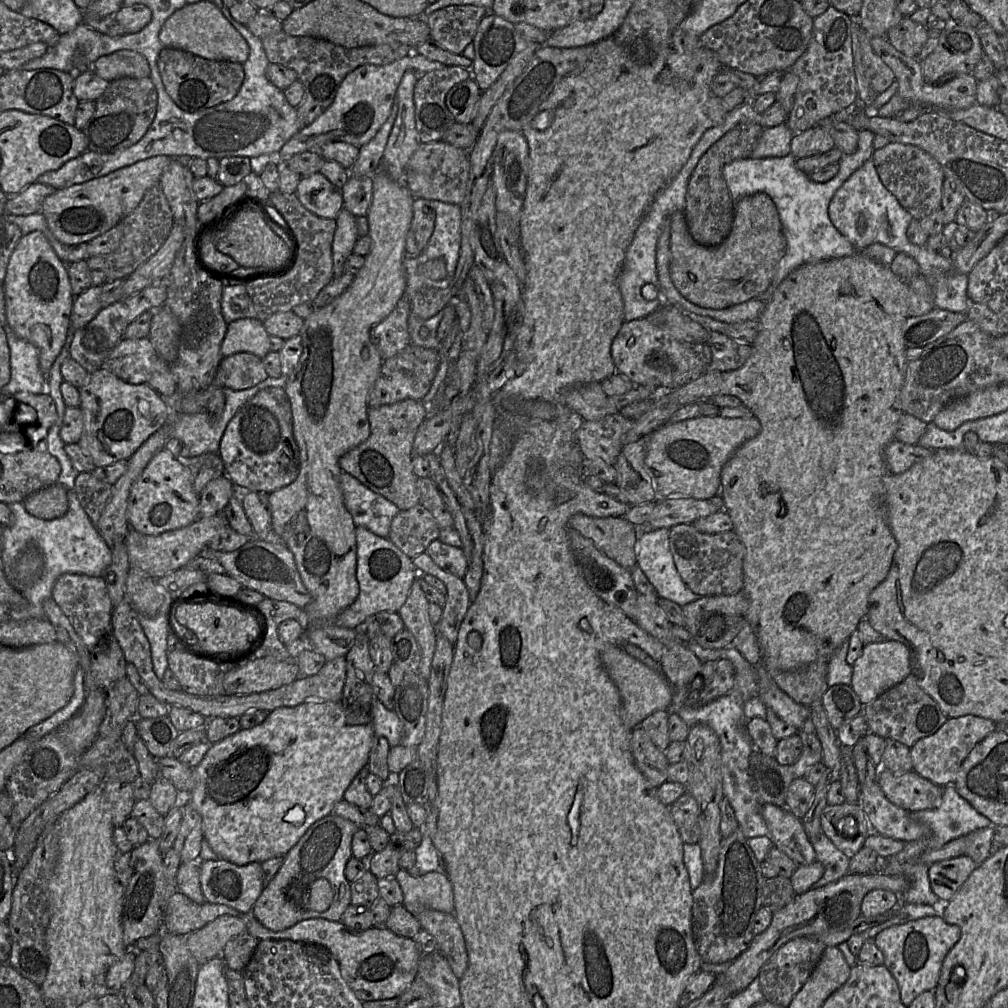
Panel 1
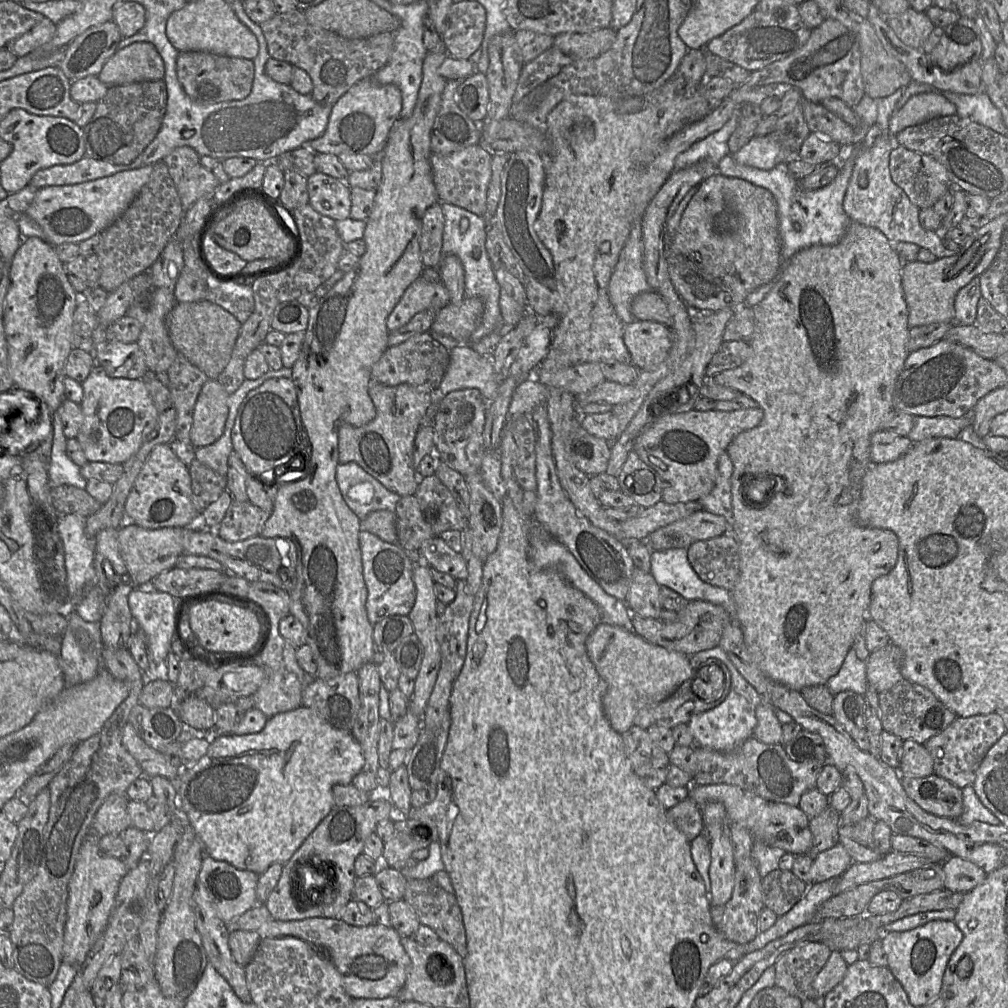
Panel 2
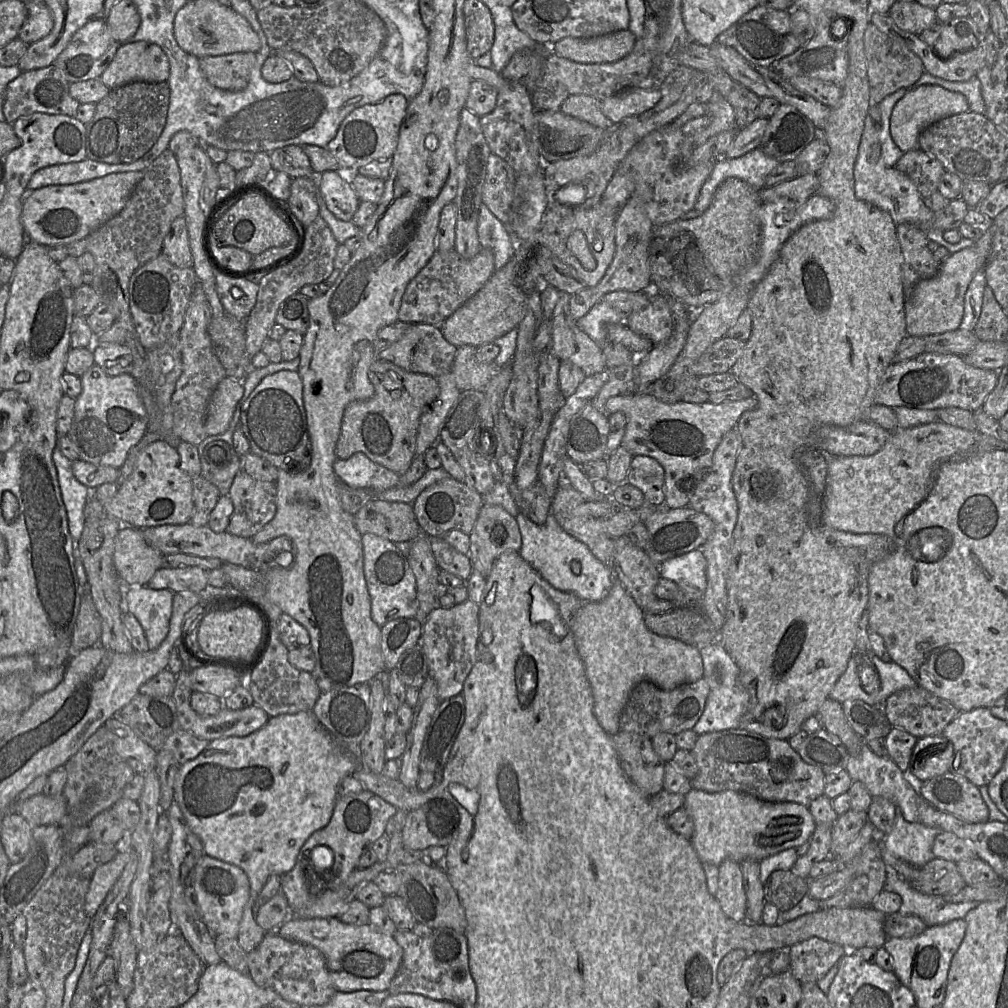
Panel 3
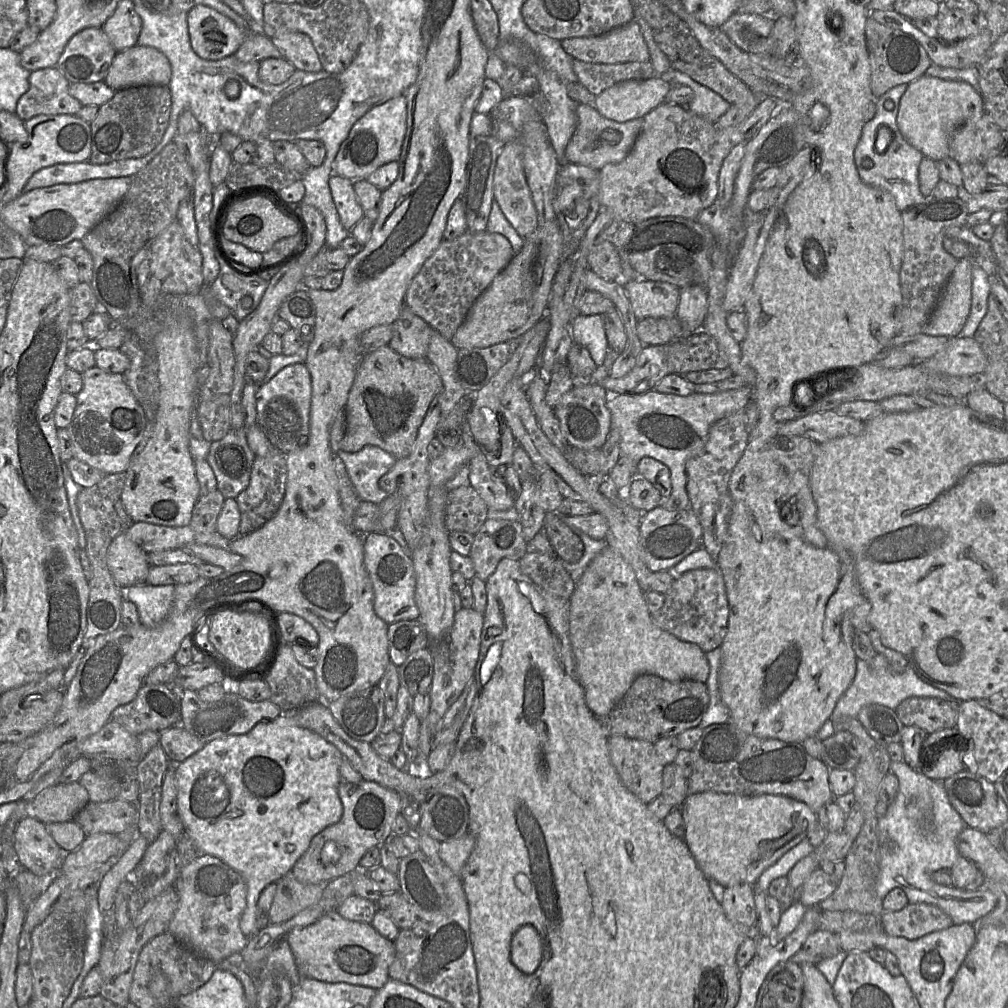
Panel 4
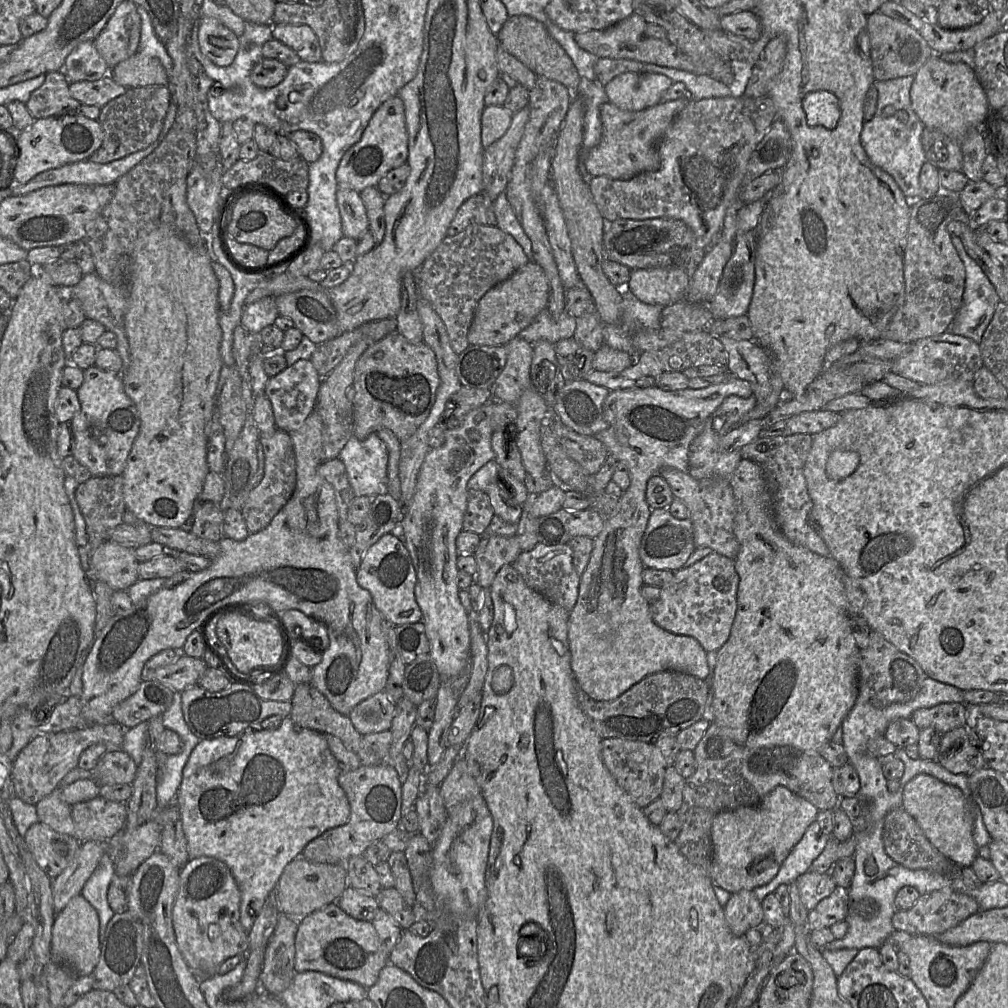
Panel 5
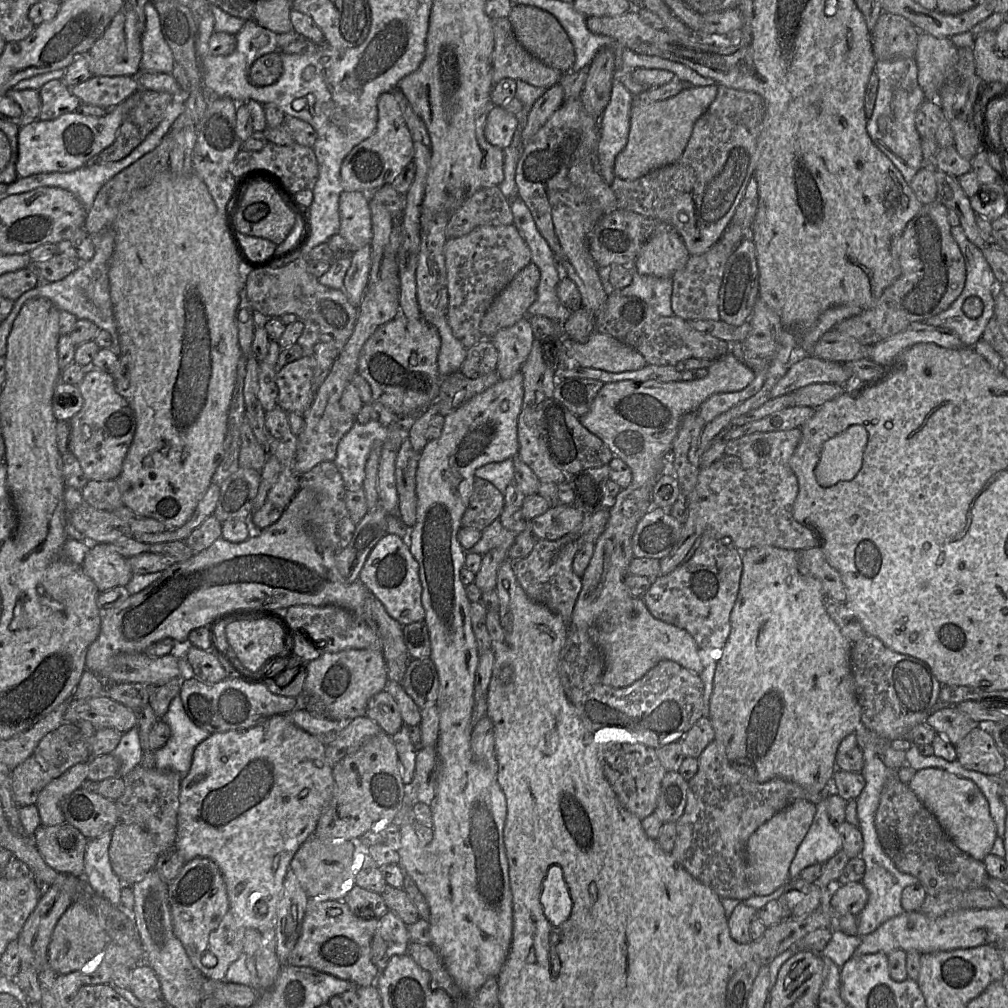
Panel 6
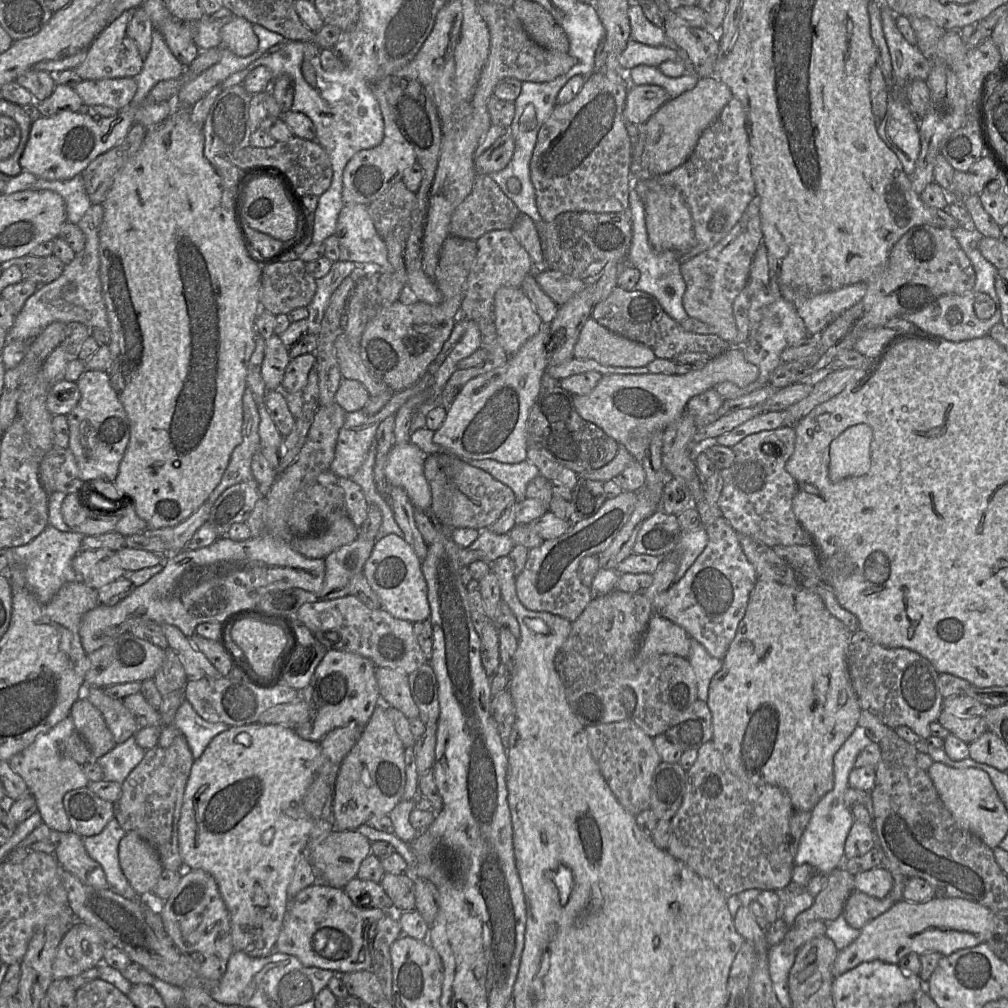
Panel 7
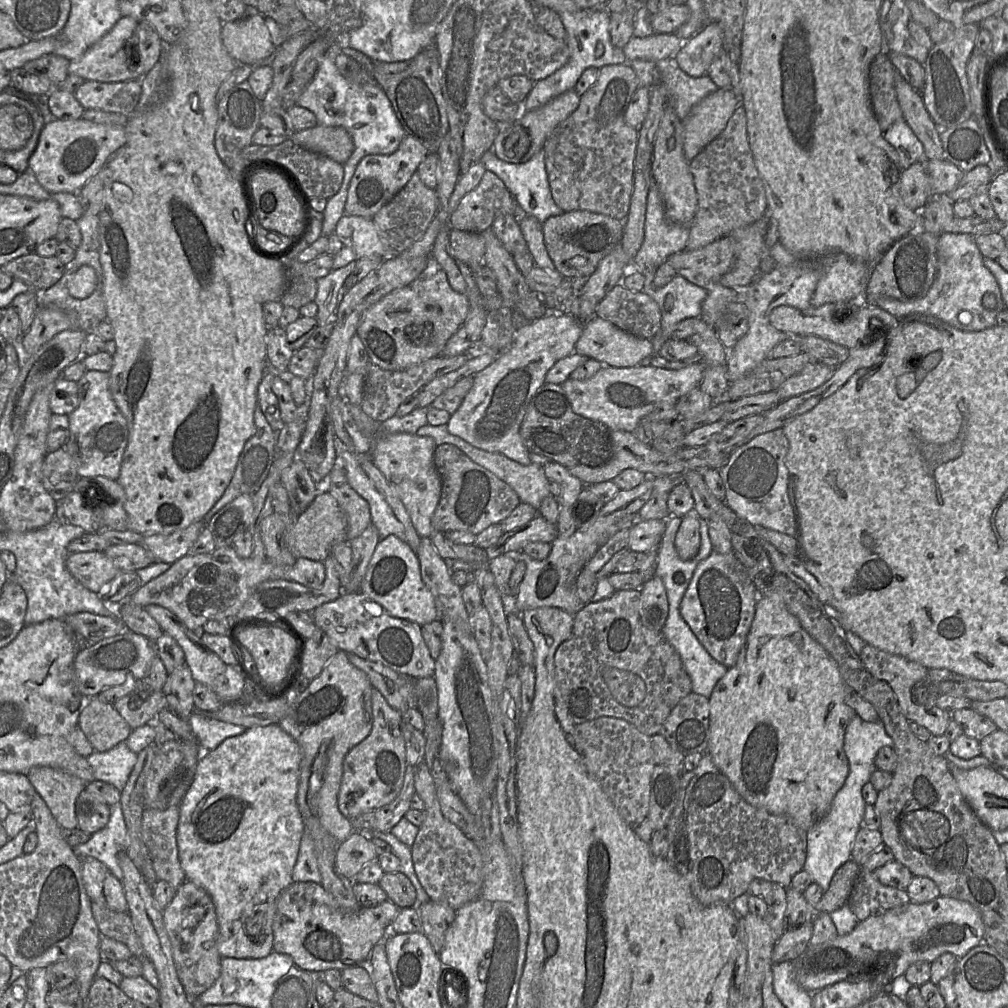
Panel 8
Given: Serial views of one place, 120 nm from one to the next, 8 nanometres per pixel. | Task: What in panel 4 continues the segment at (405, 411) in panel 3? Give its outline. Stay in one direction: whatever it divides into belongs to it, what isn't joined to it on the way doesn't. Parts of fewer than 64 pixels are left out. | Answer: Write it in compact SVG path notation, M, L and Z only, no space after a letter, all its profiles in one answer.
M388 345L365 355L357 368L345 405L346 430L340 443L340 450L354 453L367 445L374 445L390 453L396 459L408 456L432 399L441 391L441 378L427 358L407 358L396 353Z

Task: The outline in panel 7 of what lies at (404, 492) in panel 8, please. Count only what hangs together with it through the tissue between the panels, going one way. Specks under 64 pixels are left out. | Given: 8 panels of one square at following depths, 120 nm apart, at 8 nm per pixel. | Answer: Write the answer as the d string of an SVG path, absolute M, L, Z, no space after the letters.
M394 444L385 466L384 475L390 486L403 489L413 507L425 511L430 509L432 494L424 474L428 455L415 444Z

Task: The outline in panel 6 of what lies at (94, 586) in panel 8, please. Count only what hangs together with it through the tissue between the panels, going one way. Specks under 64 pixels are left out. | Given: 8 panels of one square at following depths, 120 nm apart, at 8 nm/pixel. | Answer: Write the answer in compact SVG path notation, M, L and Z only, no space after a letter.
M91 543L81 566L100 592L126 586L134 575L127 558L119 554L112 544Z

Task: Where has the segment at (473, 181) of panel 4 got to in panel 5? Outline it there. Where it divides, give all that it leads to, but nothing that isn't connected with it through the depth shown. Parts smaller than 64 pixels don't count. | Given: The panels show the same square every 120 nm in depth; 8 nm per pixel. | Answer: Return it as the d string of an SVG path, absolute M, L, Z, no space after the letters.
M528 106L513 113L507 132L484 150L482 167L483 192L495 201L504 192L515 161L515 153L529 119Z

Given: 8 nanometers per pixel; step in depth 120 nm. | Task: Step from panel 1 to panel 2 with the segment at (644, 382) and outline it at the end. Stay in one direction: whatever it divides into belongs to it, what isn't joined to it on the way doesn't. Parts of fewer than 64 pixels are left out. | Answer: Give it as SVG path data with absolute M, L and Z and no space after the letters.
M636 320L625 325L624 343L631 363L639 370L648 370L663 363L672 347L672 330L664 324Z

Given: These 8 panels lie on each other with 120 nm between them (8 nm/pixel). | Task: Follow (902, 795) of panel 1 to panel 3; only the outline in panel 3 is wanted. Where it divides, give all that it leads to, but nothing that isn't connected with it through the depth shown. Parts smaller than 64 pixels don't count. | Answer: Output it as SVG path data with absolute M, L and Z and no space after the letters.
M947 772L919 783L917 789L922 798L935 808L964 822L989 820L989 809L979 787L959 774Z

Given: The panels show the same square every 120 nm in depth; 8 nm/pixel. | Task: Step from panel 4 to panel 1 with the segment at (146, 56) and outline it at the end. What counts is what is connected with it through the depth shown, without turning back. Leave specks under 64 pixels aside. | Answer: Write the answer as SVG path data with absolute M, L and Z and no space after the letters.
M129 49L99 57L90 69L108 82L123 77L147 78L150 76L147 59L142 54Z

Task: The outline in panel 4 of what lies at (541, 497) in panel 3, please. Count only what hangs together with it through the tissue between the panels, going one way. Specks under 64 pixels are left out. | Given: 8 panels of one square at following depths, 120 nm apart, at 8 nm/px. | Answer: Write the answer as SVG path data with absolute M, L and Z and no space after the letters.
M555 512L546 513L543 530L550 540L555 554L563 561L575 563L584 552L584 544L580 537Z

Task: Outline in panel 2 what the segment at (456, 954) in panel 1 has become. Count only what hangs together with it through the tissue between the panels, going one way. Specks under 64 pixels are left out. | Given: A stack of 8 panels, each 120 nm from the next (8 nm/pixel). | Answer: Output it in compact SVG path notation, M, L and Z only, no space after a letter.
M407 879L403 900L416 914L421 925L434 930L438 938L449 945L464 959L467 955L466 934L462 913L453 893L449 893L431 879Z

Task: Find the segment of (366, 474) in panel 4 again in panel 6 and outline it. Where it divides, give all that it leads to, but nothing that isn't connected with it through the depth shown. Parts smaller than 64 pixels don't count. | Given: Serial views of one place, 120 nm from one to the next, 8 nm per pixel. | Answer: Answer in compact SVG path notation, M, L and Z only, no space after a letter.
M419 414L404 417L398 420L397 423L388 426L384 426L373 420L365 424L361 424L355 420L353 427L340 440L336 458L333 461L342 476L346 490L357 491L363 489L365 467L374 443L393 442L393 444L396 444L396 447L397 445L401 445L402 441L408 438L408 431Z

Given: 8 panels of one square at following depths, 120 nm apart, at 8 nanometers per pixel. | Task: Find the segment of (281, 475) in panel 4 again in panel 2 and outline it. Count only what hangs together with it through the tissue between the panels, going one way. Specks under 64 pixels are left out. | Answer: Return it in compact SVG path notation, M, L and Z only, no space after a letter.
M233 500L216 533L229 542L241 541L260 535L271 513L252 504L249 500Z

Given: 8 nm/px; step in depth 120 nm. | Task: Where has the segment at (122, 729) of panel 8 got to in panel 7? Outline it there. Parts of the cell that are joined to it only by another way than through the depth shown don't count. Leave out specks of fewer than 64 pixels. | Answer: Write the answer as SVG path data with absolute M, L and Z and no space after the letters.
M77 700L72 706L70 716L76 731L88 743L93 760L103 757L116 747L117 744L102 713L89 700Z

